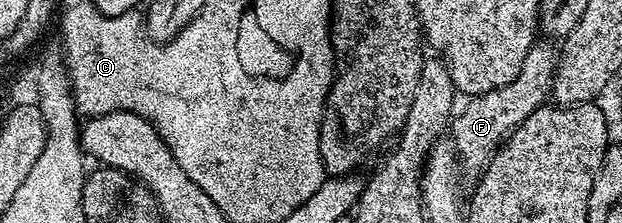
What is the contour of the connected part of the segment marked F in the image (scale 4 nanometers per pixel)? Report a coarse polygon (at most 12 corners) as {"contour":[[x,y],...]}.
{"contour":[[532,45],[506,87],[471,98],[450,139],[468,169],[487,165],[549,100],[557,50]]}

